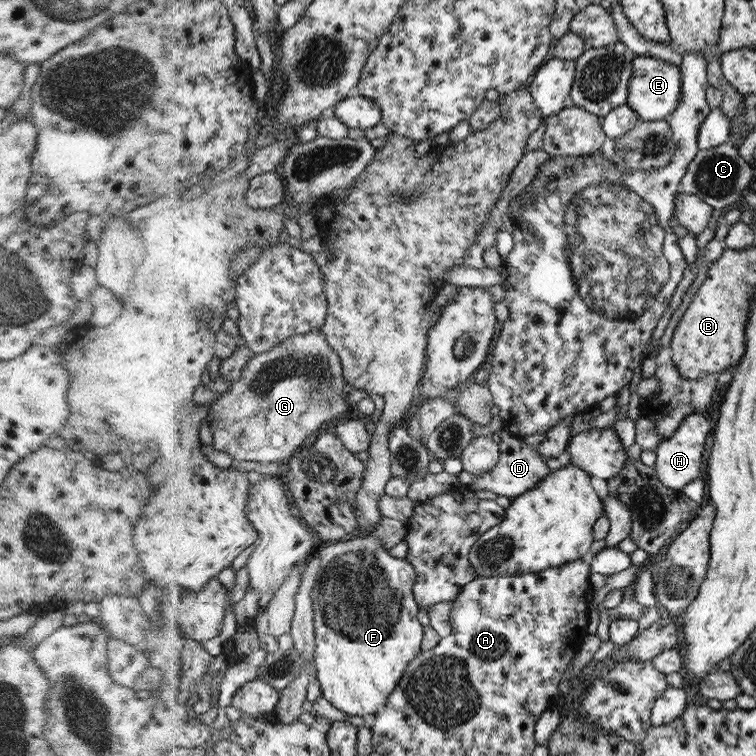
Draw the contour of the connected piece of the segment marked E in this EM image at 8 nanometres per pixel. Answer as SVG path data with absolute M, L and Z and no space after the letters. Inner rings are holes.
M636 56L634 59L634 72L632 72L630 95L627 104L630 109L640 117L640 121L666 121L676 112L683 98L683 74L680 67L664 63L655 58Z

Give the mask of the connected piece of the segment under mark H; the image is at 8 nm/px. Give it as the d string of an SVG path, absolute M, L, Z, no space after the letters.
M704 413L689 414L684 417L681 425L673 432L672 436L660 441L655 448L656 462L655 469L657 476L666 486L672 490L682 490L693 480L700 479L700 466L702 466L702 454L704 454L704 446L706 446L706 438L713 432L712 424L708 418L704 418Z

